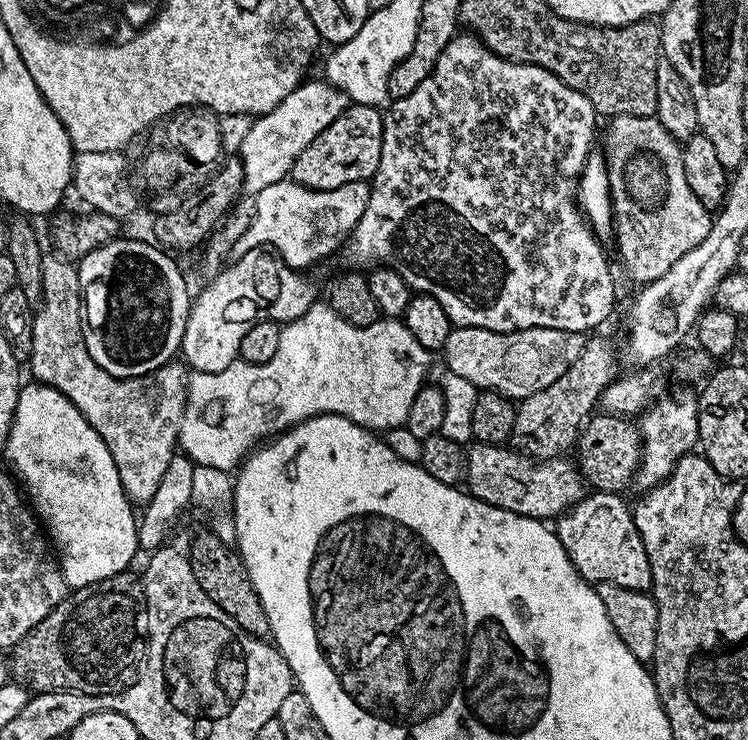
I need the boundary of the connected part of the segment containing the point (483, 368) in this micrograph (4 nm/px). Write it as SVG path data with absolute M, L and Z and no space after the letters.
M453 327L450 338L446 338L442 355L447 371L453 372L473 384L478 390L500 392L504 396L519 402L530 394L538 394L538 390L546 390L550 382L558 382L574 362L578 362L578 354L582 354L586 341L583 332L567 332L566 330L550 330L549 328L531 328L517 332L495 332L485 328Z

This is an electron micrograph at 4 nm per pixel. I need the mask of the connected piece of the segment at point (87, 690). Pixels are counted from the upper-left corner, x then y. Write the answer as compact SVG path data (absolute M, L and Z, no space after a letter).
M125 570L114 574L110 578L106 578L100 584L91 584L85 588L78 588L69 591L59 606L54 610L50 610L50 614L46 614L46 618L42 618L42 622L38 622L38 626L34 626L34 630L27 632L20 641L18 641L10 652L10 676L13 681L20 684L33 693L37 692L81 692L82 694L90 694L91 696L110 696L113 692L123 692L129 688L131 684L135 684L142 667L141 653L136 653L132 647L136 644L136 615L141 615L142 605L144 604L144 582L139 575L136 576L132 570Z

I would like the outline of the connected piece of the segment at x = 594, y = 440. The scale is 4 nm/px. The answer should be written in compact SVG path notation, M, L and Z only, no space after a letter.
M596 414L585 423L574 445L575 459L584 476L585 485L598 492L627 493L640 467L642 441L639 427L631 419L615 414Z

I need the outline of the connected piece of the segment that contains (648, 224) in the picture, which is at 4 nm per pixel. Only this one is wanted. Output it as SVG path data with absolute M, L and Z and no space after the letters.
M614 116L607 121L608 137L604 140L608 166L608 185L612 195L614 244L620 247L620 256L628 272L643 286L662 278L682 254L694 250L710 234L713 213L702 206L698 194L686 182L684 153L681 141L676 140L662 126L656 116Z

